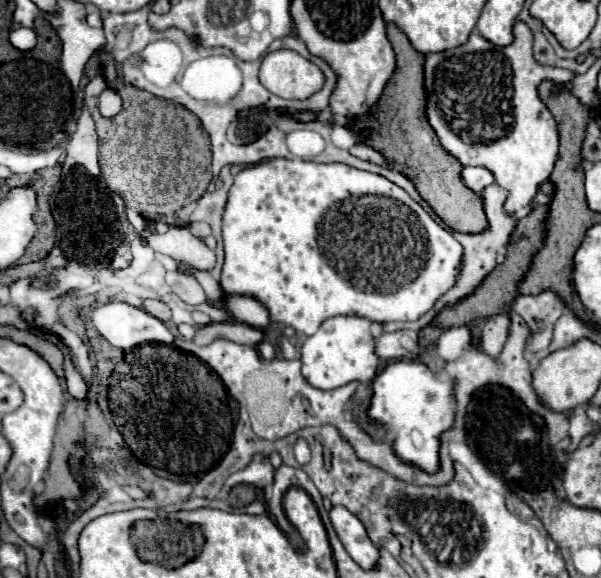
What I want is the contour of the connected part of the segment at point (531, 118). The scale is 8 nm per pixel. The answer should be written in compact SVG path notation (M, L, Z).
M524 22L514 24L514 42L496 48L474 30L466 44L436 54L426 54L424 60L424 90L426 90L426 118L434 128L440 144L462 166L482 166L490 170L496 184L508 192L504 210L514 214L526 208L536 196L542 182L552 174L558 158L558 130L550 110L538 98L538 84L558 74L556 68L542 66L532 56L532 32Z

